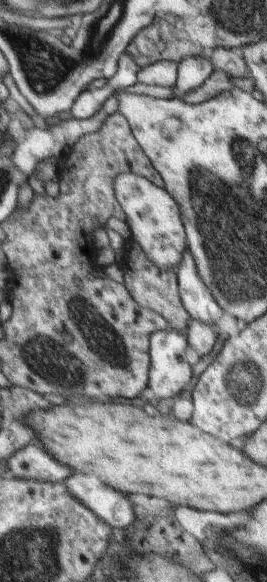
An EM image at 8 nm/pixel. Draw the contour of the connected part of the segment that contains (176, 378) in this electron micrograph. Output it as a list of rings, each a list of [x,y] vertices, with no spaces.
[[[179,330],[153,332],[151,372],[146,394],[159,400],[175,399],[193,378],[185,360],[185,336]]]

